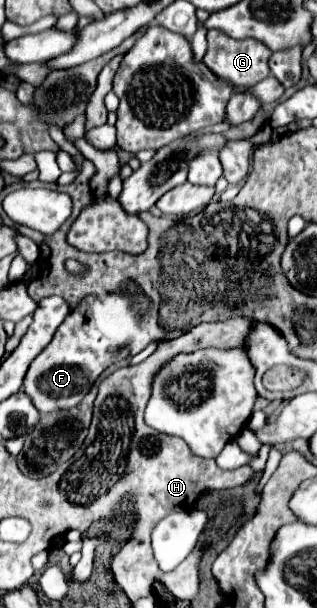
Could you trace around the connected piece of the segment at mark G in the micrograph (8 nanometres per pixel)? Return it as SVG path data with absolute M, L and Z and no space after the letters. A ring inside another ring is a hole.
M208 31L206 33L208 39L208 51L204 55L204 65L220 79L226 79L230 83L258 83L264 77L270 75L270 67L268 61L272 57L272 51L262 43L262 41L254 41L254 39L232 39L222 31Z

